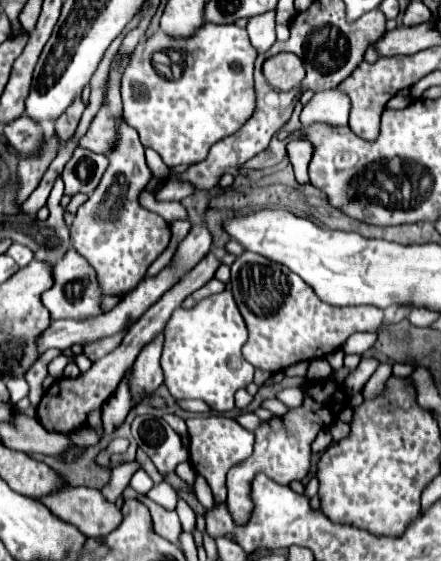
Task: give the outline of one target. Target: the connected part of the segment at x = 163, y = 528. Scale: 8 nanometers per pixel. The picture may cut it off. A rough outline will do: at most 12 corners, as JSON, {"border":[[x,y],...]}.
{"border":[[132,487],[124,497],[138,497],[148,505],[154,531],[174,545],[180,545],[180,521],[174,511],[152,503],[146,495],[136,495]]}

